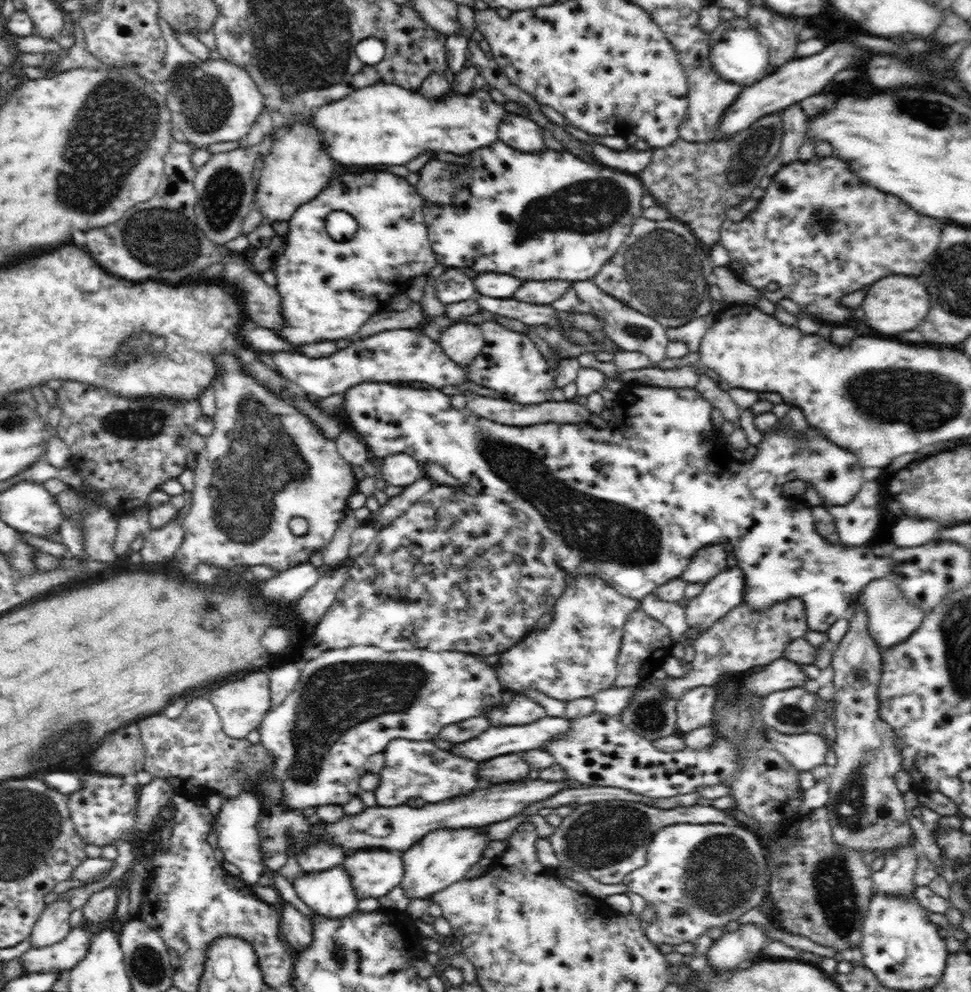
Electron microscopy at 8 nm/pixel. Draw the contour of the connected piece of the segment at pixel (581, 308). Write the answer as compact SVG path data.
M591 280L573 282L572 286L558 300L549 305L558 312L564 312L564 314L594 313L598 319L604 321L604 331L610 338L610 342L616 343L622 351L645 354L650 359L652 367L666 360L667 347L670 341L668 335L666 335L664 325L660 324L655 317L636 312L633 308L628 308L618 299L606 294Z

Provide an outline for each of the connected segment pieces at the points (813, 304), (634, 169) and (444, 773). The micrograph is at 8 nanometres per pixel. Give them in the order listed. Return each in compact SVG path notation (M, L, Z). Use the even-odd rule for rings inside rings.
M836 154L830 155L830 158L812 157L807 161L796 159L795 161L785 164L773 177L771 183L765 190L762 199L757 202L754 212L744 216L740 222L726 220L720 228L721 246L724 246L730 254L731 262L728 267L736 272L739 280L744 284L752 285L757 288L761 294L770 298L770 302L777 304L782 298L791 298L802 308L802 313L808 313L821 323L826 324L844 324L850 318L850 310L847 306L842 306L839 300L851 292L866 289L872 283L878 282L884 276L914 276L922 275L922 270L926 268L932 254L936 252L940 245L941 235L944 229L944 222L930 216L920 215L913 210L908 204L905 204L900 197L888 195L880 190L870 188L862 180L854 176L854 172L848 168L846 162L836 158Z
M596 143L592 146L593 158L606 167L624 173L637 174L650 164L650 150L637 150L631 143L626 150L615 150L612 147Z
M394 739L386 746L386 762L378 773L378 787L373 791L377 806L402 806L412 798L420 798L427 803L439 803L455 796L467 795L484 785L478 777L480 762L437 748L433 739L423 741Z

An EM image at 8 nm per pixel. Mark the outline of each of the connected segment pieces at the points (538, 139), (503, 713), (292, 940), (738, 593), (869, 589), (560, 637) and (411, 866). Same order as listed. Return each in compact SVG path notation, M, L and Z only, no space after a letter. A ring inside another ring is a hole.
M508 114L508 118L504 118L504 124L500 124L498 138L509 147L522 152L539 152L547 148L544 145L545 135L546 133L540 130L540 126L534 124L532 120Z
M516 694L507 706L491 707L482 716L488 718L493 726L522 726L546 717L547 713L536 701Z
M283 901L279 915L280 933L287 946L293 952L305 949L312 942L312 919L288 901Z
M738 565L716 573L702 591L688 601L685 607L687 628L694 627L702 634L732 607L739 605L744 596L744 578L745 573Z
M890 576L870 581L861 594L868 617L868 633L883 649L904 642L922 624L925 617L924 612L901 594Z
M582 575L570 579L564 590L564 596L554 604L554 618L544 630L532 632L522 642L501 652L500 664L495 666L505 691L514 693L534 690L549 698L569 702L572 700L594 697L599 691L608 689L617 677L617 656L624 632L624 622L632 612L641 606L639 600L624 596L610 587L600 575Z
M484 827L458 828L458 830L434 830L424 835L416 844L403 852L404 876L400 887L409 899L431 897L446 888L462 880L468 872L468 868L476 864L483 856L482 852L490 846L490 835Z

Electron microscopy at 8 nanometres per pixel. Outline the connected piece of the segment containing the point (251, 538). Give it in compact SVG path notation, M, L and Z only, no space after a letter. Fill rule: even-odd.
M224 351L214 358L217 375L213 380L215 403L217 404L214 416L214 428L210 436L205 437L206 447L195 455L196 468L194 471L194 490L192 493L192 501L190 511L182 519L182 529L184 529L184 538L180 548L175 552L173 560L176 560L176 568L182 570L182 574L186 574L188 578L194 572L194 564L205 562L212 568L232 568L232 566L240 566L240 564L248 564L248 566L256 566L256 564L268 564L274 566L278 570L288 570L290 567L295 567L300 563L310 562L310 556L321 551L325 546L330 544L329 540L333 539L334 531L336 530L338 521L344 516L348 510L348 497L356 493L359 482L352 474L351 464L344 460L344 457L337 451L335 441L328 439L322 435L320 429L309 419L302 414L291 402L281 399L276 393L268 391L264 385L258 383L252 375L248 375L244 371L243 364L240 366L240 361L234 353ZM292 518L305 518L308 522L308 531L296 536L292 534L288 524Z

